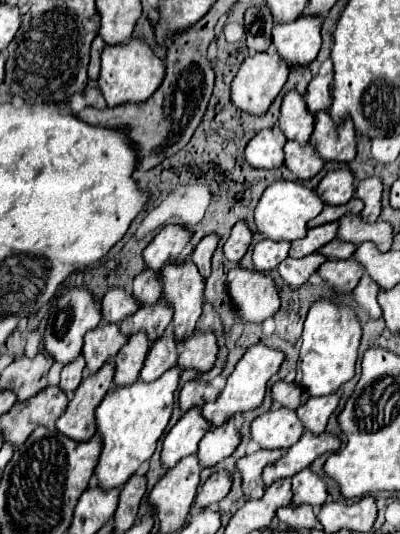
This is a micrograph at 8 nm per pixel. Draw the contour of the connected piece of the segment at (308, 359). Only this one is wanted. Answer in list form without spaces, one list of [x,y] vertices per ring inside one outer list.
[[[328,298],[316,300],[310,306],[304,322],[296,384],[306,388],[312,396],[326,396],[330,392],[340,390],[340,386],[354,376],[360,338],[362,338],[360,320],[350,306],[336,304]]]

